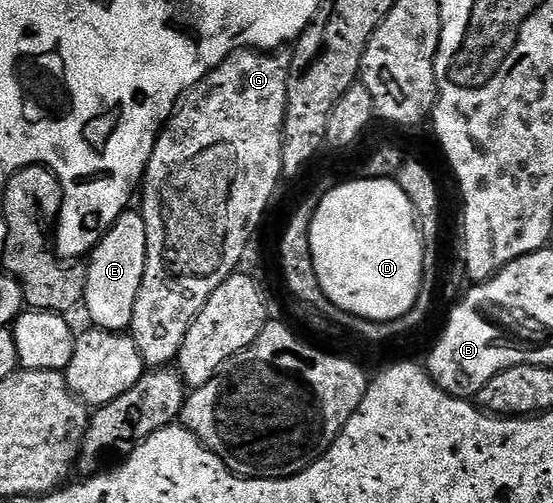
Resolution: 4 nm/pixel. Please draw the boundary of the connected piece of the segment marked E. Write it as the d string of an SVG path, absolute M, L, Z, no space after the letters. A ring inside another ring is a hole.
M127 211L120 214L114 226L103 235L101 243L89 254L84 309L90 312L94 320L91 322L97 328L107 329L109 333L129 330L136 299L140 295L140 283L146 277L147 251L146 218L141 212Z

